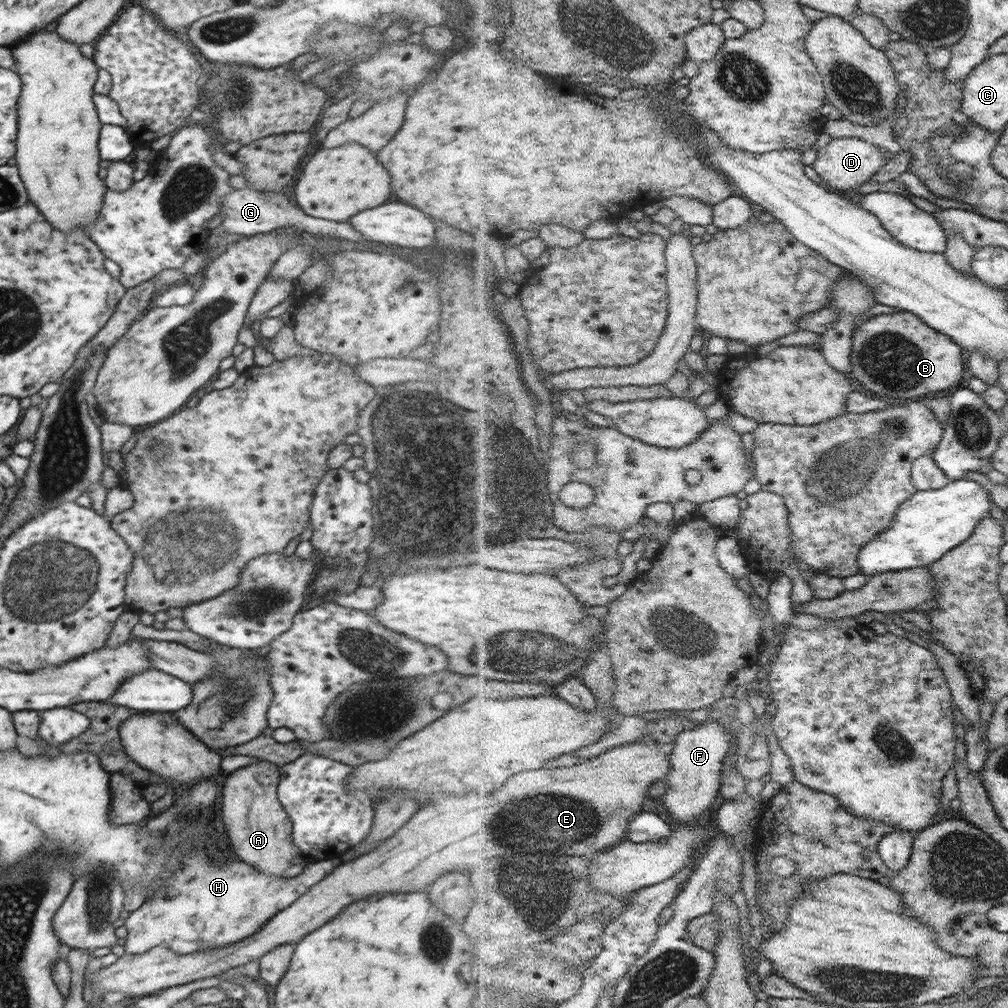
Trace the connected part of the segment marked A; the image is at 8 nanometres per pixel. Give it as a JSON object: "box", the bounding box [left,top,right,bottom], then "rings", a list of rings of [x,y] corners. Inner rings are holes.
{"box":[220,761,301,877],"rings":[[[268,761],[254,762],[223,777],[220,818],[232,843],[231,853],[237,859],[269,875],[283,877],[293,865],[291,860],[301,854],[291,838],[291,818],[277,797],[279,778],[278,766]]]}

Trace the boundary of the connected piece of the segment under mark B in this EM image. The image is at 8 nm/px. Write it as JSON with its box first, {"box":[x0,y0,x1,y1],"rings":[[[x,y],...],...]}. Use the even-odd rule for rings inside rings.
{"box":[853,311,964,403],"rings":[[[909,311],[881,314],[864,322],[853,338],[854,379],[862,389],[898,403],[956,386],[964,374],[960,345]]]}

